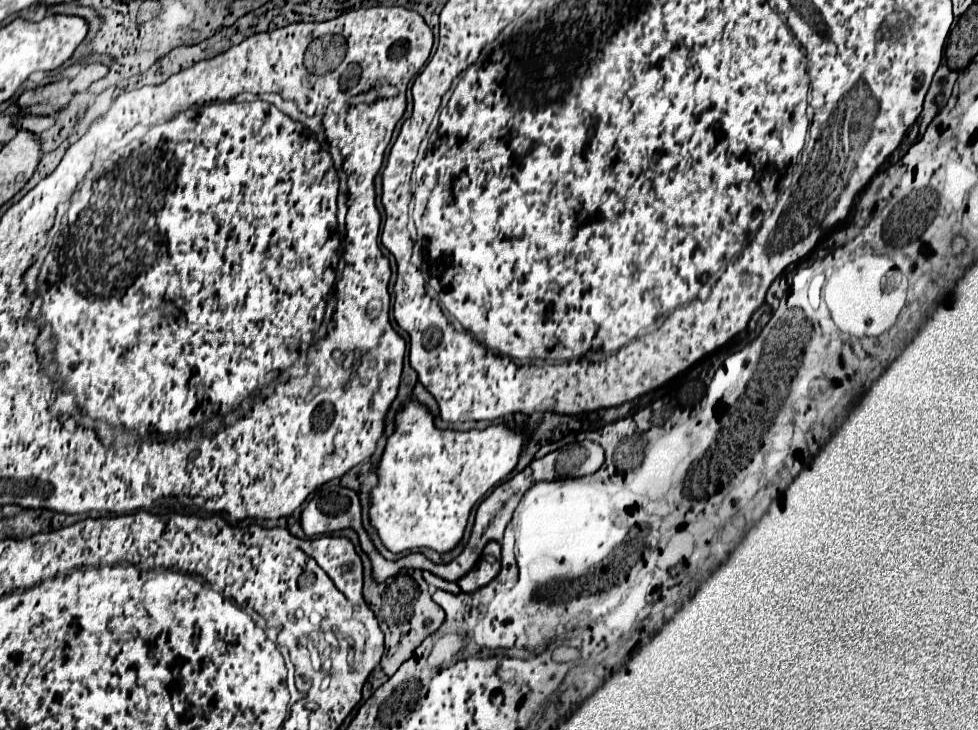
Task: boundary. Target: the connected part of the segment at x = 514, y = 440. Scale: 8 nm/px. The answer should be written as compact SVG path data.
M406 400L394 416L394 432L376 468L378 486L370 490L368 518L392 554L430 548L440 554L458 546L470 510L518 464L530 434L496 424L484 430L438 430L432 412L418 400Z

